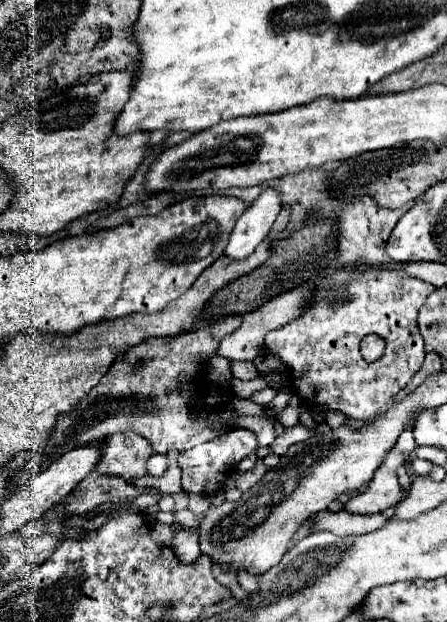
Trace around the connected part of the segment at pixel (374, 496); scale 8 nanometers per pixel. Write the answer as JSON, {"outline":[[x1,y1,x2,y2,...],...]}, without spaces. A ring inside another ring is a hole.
{"outline":[[409,419,395,449,385,457,385,465,375,471,375,477,367,485,367,491,351,497,343,507,345,511,359,513,359,515,373,515,373,511,385,511,387,507,393,507,401,501,401,485,397,481,397,467,404,464,405,455,417,445,413,439,413,423,415,421]]}

